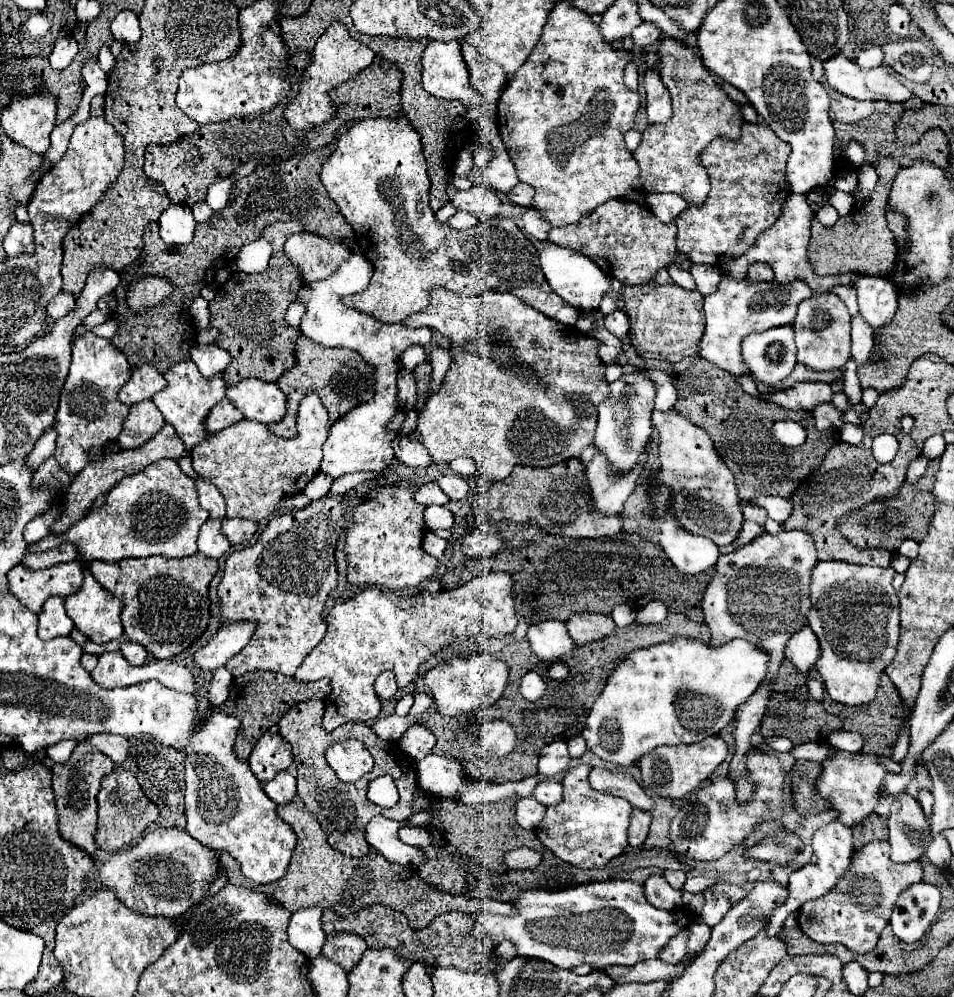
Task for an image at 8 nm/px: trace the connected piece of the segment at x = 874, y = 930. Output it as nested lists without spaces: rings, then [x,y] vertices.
[[[873,841],[855,851],[851,869],[827,895],[807,901],[799,909],[799,927],[807,937],[819,943],[853,943],[853,953],[867,953],[875,947],[881,931],[889,923],[891,909],[895,907],[897,895],[911,883],[919,883],[923,877],[921,861],[899,865],[889,857],[889,841]]]

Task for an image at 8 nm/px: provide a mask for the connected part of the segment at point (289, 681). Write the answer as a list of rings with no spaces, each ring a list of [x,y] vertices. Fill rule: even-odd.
[[[255,671],[255,673],[247,673],[239,679],[233,681],[231,685],[231,693],[229,699],[221,705],[223,713],[231,713],[233,717],[239,717],[241,727],[235,739],[235,753],[241,761],[247,761],[255,741],[271,727],[275,727],[281,717],[297,703],[307,701],[307,699],[325,699],[331,691],[331,683],[327,679],[319,679],[319,681],[311,681],[311,683],[299,683],[293,677],[281,675],[281,673],[273,673],[273,671]]]

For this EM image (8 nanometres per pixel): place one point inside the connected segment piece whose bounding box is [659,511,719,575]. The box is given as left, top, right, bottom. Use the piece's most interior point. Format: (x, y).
(691, 554)

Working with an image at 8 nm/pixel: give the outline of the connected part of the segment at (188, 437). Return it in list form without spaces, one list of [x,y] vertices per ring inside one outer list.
[[[193,361],[177,363],[163,377],[167,381],[167,387],[163,391],[159,391],[159,393],[153,395],[153,403],[163,413],[165,423],[173,425],[175,431],[177,431],[177,435],[183,439],[183,443],[189,449],[193,449],[195,445],[199,445],[207,437],[203,421],[205,421],[209,409],[225,397],[227,385],[225,385],[225,381],[223,381],[221,375],[215,375],[211,379],[201,377],[201,373],[197,371],[197,365]]]

